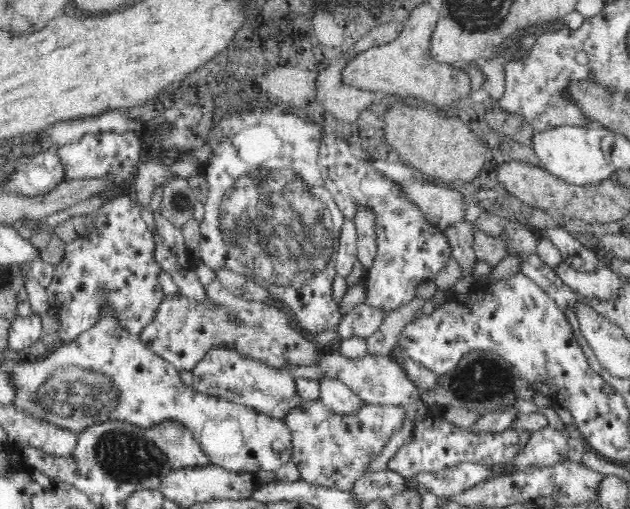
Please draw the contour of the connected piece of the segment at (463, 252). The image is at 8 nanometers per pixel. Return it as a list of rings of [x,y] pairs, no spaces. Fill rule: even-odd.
[[[461,222],[447,230],[451,250],[457,266],[461,268],[461,278],[470,278],[475,257],[475,223]]]

